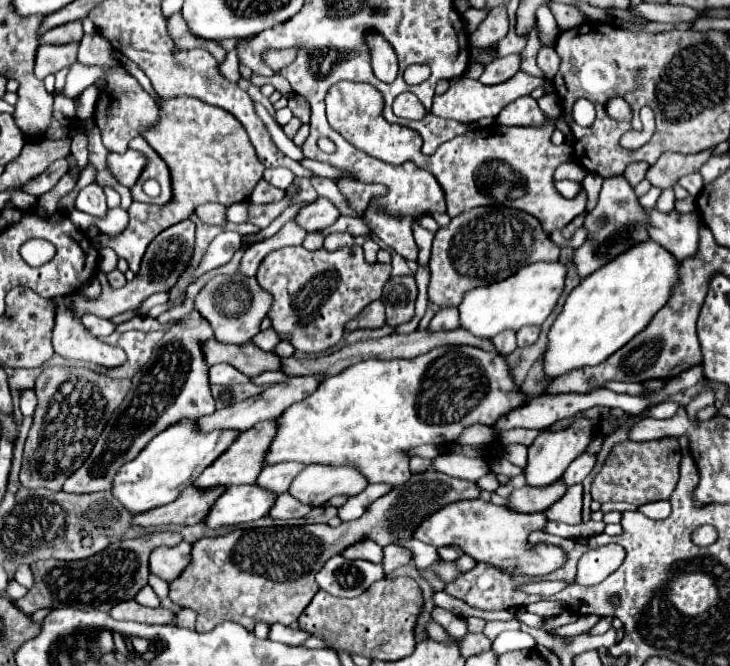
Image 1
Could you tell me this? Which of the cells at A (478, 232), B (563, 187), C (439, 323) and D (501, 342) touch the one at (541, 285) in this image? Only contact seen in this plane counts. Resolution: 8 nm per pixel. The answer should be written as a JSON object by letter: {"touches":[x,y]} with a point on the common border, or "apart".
{"A":{"touches":[507,276]},"B":"apart","C":{"touches":[459,316]},"D":{"touches":[504,330]}}

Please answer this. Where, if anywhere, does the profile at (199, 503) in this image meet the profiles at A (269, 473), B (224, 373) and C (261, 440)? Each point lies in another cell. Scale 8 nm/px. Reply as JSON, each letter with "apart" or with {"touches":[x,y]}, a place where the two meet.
{"A":"apart","B":"apart","C":{"touches":[210,487]}}

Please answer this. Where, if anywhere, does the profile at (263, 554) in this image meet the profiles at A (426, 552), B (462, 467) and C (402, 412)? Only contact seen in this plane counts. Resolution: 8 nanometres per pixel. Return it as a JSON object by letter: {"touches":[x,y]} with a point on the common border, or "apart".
{"A":{"touches":[403,539]},"B":{"touches":[452,475]},"C":{"touches":[403,482]}}

